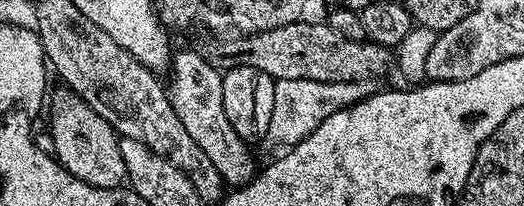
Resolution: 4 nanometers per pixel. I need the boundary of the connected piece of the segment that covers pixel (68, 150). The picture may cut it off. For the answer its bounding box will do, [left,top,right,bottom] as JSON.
[49,89,127,189]

